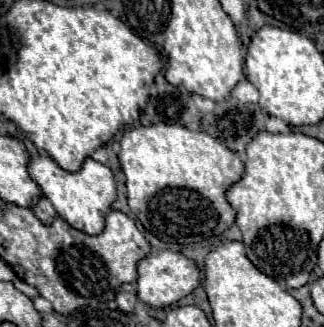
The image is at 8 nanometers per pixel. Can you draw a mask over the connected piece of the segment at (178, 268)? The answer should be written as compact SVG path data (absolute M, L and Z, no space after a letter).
M162 250L156 256L146 256L144 260L138 262L136 294L138 294L138 300L148 304L150 308L164 308L178 302L180 298L190 294L198 286L198 282L200 282L200 270L192 260L188 260L180 252Z

